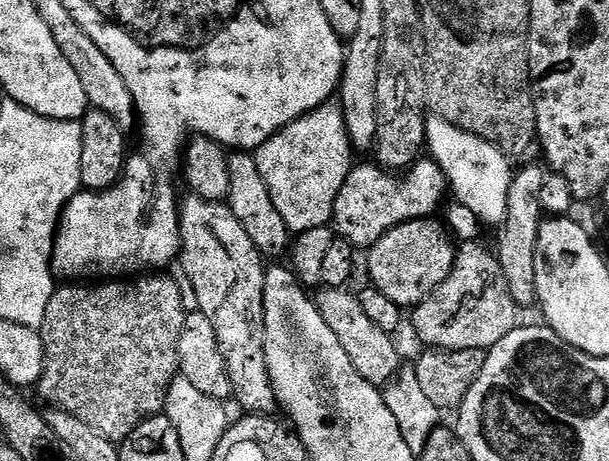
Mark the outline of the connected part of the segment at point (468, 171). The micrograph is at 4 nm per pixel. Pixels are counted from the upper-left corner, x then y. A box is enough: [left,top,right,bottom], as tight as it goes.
[425,116,515,228]

